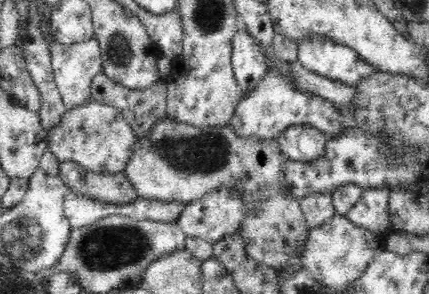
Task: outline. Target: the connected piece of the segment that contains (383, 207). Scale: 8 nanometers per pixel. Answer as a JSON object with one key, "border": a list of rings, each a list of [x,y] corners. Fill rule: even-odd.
{"border":[[[367,188],[363,198],[344,217],[351,224],[365,227],[375,234],[389,234],[392,228],[389,198],[388,190]]]}

